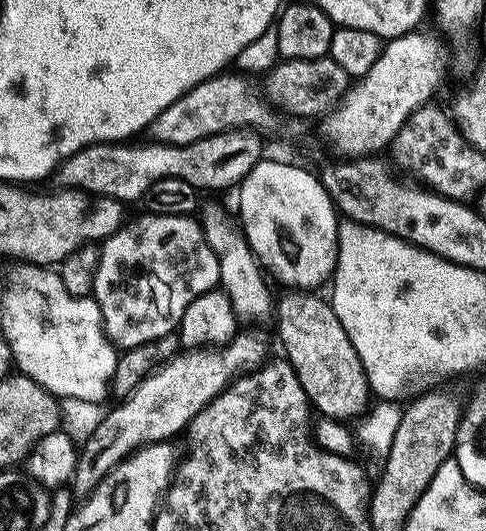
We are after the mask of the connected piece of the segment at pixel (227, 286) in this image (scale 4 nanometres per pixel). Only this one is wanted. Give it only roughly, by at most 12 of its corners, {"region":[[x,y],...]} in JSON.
{"region":[[218,202],[200,206],[220,264],[220,288],[239,323],[276,306],[271,283],[239,219]]}

